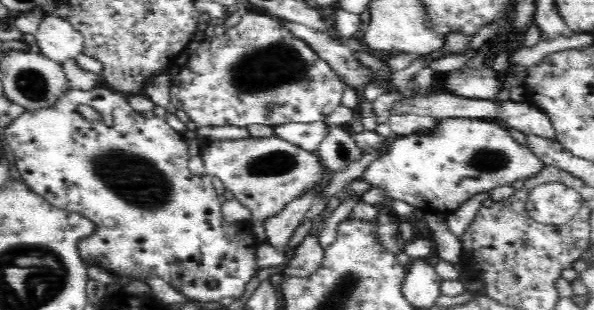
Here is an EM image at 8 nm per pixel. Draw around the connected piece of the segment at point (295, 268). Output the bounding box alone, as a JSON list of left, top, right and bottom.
[283,231,325,278]

